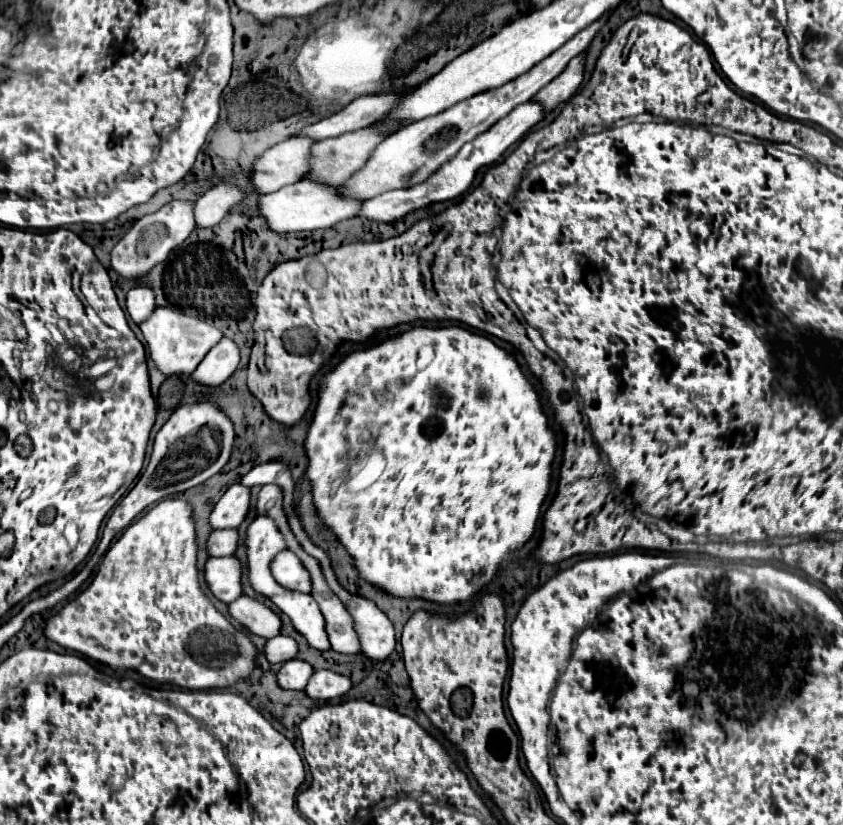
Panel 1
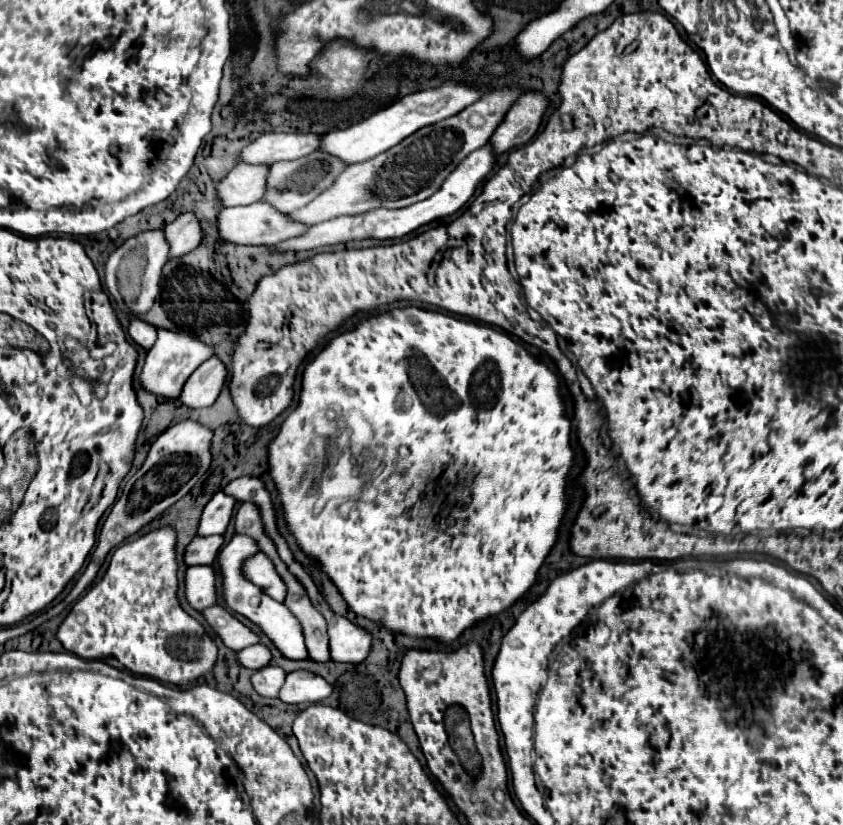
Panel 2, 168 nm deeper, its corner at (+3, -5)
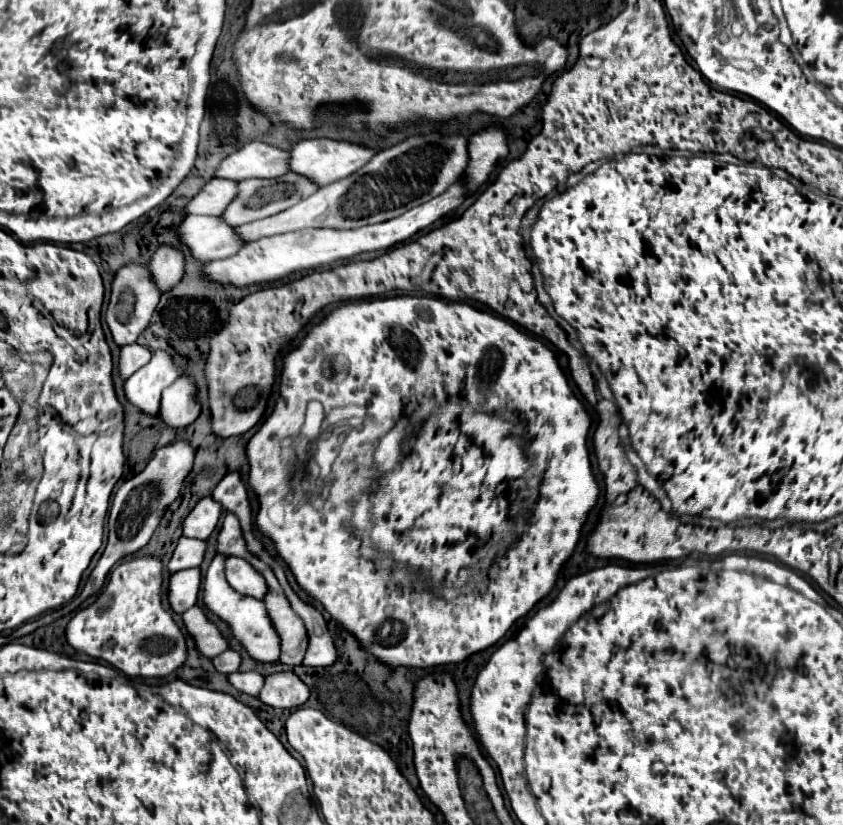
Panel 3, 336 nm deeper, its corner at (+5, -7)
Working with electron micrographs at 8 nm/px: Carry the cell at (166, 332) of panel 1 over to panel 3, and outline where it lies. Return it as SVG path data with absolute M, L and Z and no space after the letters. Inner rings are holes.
M157 350L149 360L149 364L145 364L131 378L127 378L125 396L139 410L147 414L157 414L163 390L183 374L185 368L181 368L169 352Z

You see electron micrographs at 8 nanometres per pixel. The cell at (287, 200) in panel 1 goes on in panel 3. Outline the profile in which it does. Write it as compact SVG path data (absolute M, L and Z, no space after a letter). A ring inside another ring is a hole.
M187 216L181 224L181 240L199 262L233 256L245 244L237 228L221 216Z

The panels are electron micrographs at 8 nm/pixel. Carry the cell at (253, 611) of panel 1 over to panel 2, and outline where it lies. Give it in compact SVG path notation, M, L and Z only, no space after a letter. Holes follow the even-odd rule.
M213 606L213 608L205 608L203 618L207 620L207 624L215 630L215 634L223 640L223 644L229 650L243 650L245 646L257 644L259 638L257 634L253 634L247 626L243 626L237 618L233 618L225 608L221 606Z

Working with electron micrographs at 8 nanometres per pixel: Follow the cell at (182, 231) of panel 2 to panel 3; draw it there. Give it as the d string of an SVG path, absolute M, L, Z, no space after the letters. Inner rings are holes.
M161 244L151 258L151 274L161 292L167 292L169 286L175 286L183 276L185 258L183 252L171 244Z

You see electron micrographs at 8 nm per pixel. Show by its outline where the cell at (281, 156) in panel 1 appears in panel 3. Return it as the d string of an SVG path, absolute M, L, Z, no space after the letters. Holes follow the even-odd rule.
M213 178L209 180L201 192L187 204L187 214L205 214L205 216L221 216L227 206L237 198L239 184L229 178Z

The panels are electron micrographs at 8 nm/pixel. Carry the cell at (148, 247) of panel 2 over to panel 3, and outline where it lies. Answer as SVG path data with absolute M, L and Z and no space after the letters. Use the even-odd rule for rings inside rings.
M131 262L123 268L117 270L113 282L111 282L111 300L109 300L109 308L105 314L105 320L111 328L113 340L119 346L131 344L139 338L139 334L149 326L149 320L159 304L161 292L155 286L155 280L151 278L149 266L147 264L139 264L139 262Z

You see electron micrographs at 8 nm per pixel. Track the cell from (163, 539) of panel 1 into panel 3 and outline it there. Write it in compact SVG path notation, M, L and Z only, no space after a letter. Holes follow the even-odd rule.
M135 556L117 564L97 600L69 620L65 628L69 646L113 664L127 676L165 678L181 668L187 660L187 642L161 604L161 570L159 556Z

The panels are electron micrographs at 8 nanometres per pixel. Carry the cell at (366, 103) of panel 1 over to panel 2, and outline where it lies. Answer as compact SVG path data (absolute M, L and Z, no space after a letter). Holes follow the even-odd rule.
M263 134L241 150L239 162L273 166L283 160L297 160L313 152L319 140L317 134Z

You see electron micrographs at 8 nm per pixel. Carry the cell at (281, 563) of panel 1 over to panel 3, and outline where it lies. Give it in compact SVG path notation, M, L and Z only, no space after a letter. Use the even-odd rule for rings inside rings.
M227 558L227 568L225 568L225 576L227 582L241 594L245 596L253 596L263 600L267 594L267 582L261 576L259 570L255 570L249 562L245 562L243 558Z

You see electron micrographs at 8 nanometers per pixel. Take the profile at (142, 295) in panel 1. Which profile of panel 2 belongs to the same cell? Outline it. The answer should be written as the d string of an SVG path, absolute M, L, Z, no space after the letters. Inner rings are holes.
M137 318L137 320L131 320L131 324L129 324L129 336L135 344L149 350L157 340L157 330L151 324L147 324L145 320Z

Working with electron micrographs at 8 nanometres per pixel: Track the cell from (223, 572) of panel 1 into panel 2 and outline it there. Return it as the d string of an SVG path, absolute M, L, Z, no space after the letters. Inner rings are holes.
M191 566L185 570L185 598L195 610L215 604L215 572L211 566Z

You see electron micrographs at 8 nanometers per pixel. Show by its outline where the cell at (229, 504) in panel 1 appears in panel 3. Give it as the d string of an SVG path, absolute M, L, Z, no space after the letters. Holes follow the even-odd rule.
M211 496L203 498L187 516L187 520L183 522L183 536L187 538L199 538L199 540L207 540L211 536L211 532L215 530L219 518L221 518L221 504L215 502Z

